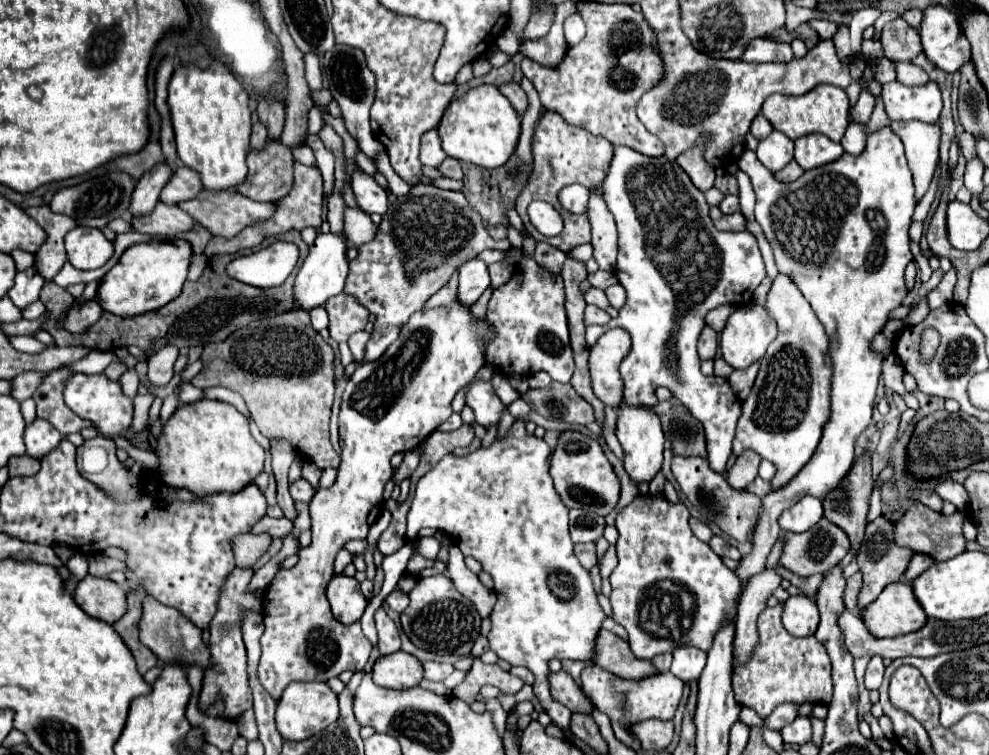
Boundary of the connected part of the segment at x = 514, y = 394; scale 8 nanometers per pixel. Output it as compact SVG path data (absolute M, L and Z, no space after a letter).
M496 373L494 379L492 379L492 385L494 385L496 395L504 401L504 405L510 405L512 401L516 401L516 399L520 397L520 393L510 387L510 383L508 383L506 377L504 377L504 373Z

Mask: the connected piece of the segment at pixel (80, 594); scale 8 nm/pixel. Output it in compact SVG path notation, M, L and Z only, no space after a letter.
M86 575L72 595L90 617L106 623L118 621L126 611L126 591L108 577Z

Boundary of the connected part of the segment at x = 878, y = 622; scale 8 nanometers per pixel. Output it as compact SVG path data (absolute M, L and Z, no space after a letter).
M898 581L888 585L878 599L860 613L860 619L874 637L898 637L920 629L928 617L916 601L912 585Z

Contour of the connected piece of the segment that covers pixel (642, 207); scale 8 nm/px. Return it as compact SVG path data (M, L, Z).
M616 147L614 149L614 159L612 159L612 165L610 165L610 171L608 171L608 177L604 181L604 201L610 209L610 213L614 215L616 219L616 227L618 227L618 265L616 265L616 277L620 281L620 285L626 289L626 303L624 307L620 309L618 317L612 319L610 323L606 323L604 327L598 327L598 325L588 325L586 327L586 343L592 347L596 343L596 337L604 335L606 331L614 329L614 327L622 327L630 333L632 337L632 347L630 347L630 353L624 357L622 365L620 365L620 375L624 379L624 401L628 405L647 405L655 406L658 404L656 398L656 389L658 387L668 387L674 397L678 401L682 401L684 407L690 409L690 413L704 425L704 433L706 433L706 443L708 443L708 463L712 465L712 469L720 475L726 473L726 461L730 457L730 451L732 451L732 439L734 439L734 431L736 431L736 421L740 417L740 401L738 397L732 393L728 381L724 377L704 377L702 371L700 371L700 359L698 359L698 353L696 353L696 343L698 343L698 335L700 331L704 329L704 317L710 309L718 307L718 305L724 305L724 303L730 303L730 299L736 299L736 305L744 305L744 303L750 303L752 299L752 293L754 289L760 285L760 281L766 277L766 271L764 271L764 263L762 263L762 257L760 257L760 249L758 249L758 243L754 239L754 235L750 231L740 231L740 233L724 233L724 231L718 231L712 221L710 221L710 215L708 215L708 203L702 195L702 191L698 187L694 187L694 183L690 181L690 177L684 173L684 169L666 159L666 157L644 157L628 147Z

